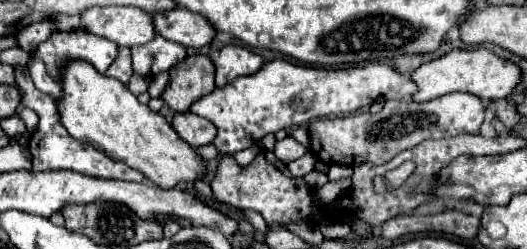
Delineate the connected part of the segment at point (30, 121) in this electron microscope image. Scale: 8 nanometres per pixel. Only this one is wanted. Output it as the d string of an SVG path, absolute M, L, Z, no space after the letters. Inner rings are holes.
M21 108L21 112L17 114L23 122L25 122L25 126L27 126L27 132L33 132L35 128L37 128L39 123L39 118L31 108Z

